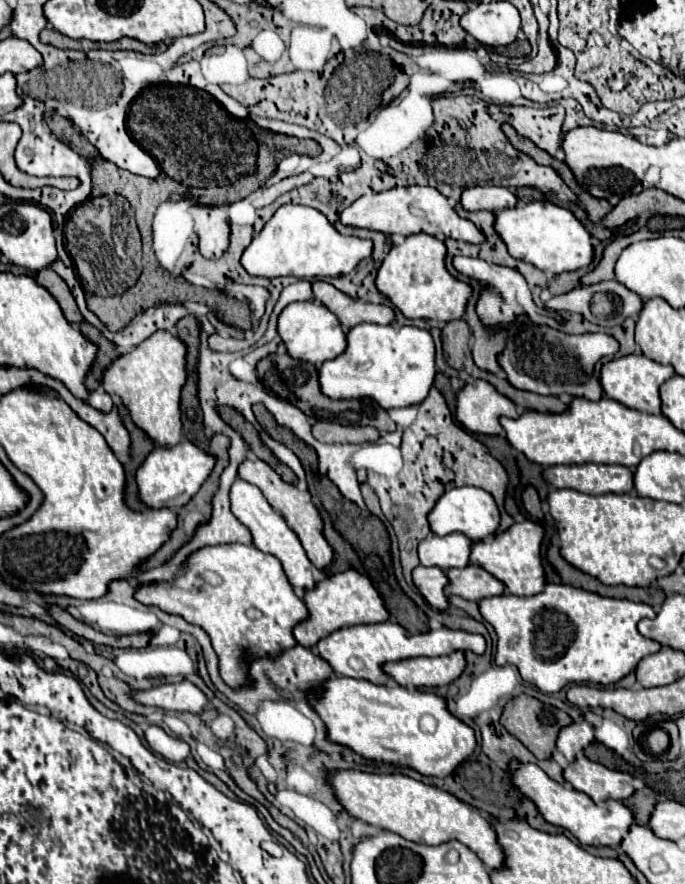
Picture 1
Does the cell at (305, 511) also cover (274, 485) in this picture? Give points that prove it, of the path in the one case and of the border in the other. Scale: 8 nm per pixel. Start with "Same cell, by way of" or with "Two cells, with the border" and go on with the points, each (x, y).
Same cell, by way of (289, 497)

